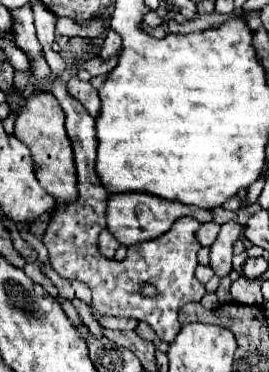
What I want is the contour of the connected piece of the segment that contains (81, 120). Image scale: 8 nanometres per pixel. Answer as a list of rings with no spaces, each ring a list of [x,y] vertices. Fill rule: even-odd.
[[[60,77],[52,79],[50,91],[60,101],[66,113],[66,131],[72,141],[76,175],[78,175],[78,199],[74,203],[58,205],[44,233],[44,245],[50,251],[50,263],[60,277],[78,279],[90,287],[92,309],[100,311],[102,315],[134,317],[138,321],[146,321],[152,325],[152,329],[162,341],[172,343],[180,331],[178,309],[187,303],[199,303],[206,293],[204,285],[198,283],[194,275],[194,269],[198,267],[196,253],[200,249],[196,231],[200,229],[202,223],[192,217],[182,217],[178,219],[178,223],[174,223],[174,227],[166,235],[130,247],[122,263],[114,259],[108,261],[106,257],[102,257],[96,251],[96,243],[100,231],[106,227],[104,213],[106,213],[108,193],[98,183],[98,175],[94,173],[94,159],[96,159],[94,117],[90,117],[84,105],[68,93],[66,83]],[[142,285],[156,287],[156,297],[144,297],[140,293]]]

